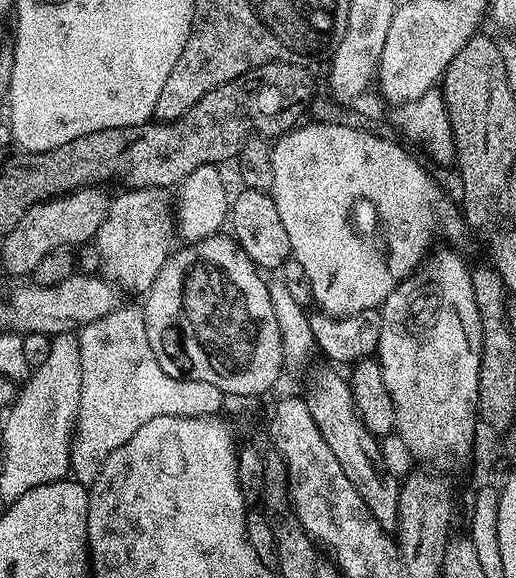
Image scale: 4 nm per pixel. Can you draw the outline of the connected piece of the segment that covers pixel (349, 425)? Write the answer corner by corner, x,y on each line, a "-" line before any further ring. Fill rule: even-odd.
320,372
316,382
309,386
306,399
318,431
322,433
322,438
326,438
326,446
330,446
334,458
338,458
338,466
342,466
350,482
354,482
354,490
362,494
362,502
366,502
374,518
378,518
378,522
389,534
395,533
401,481
395,480
384,469
384,456
380,453
381,441
362,422
352,398
351,383
345,377
343,380
336,372

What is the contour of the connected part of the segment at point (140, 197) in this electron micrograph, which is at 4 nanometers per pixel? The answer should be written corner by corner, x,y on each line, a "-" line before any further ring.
144,187
124,190
120,196
111,199
108,212
94,237
103,277
123,289
147,293
163,273
175,236
174,204
167,189

